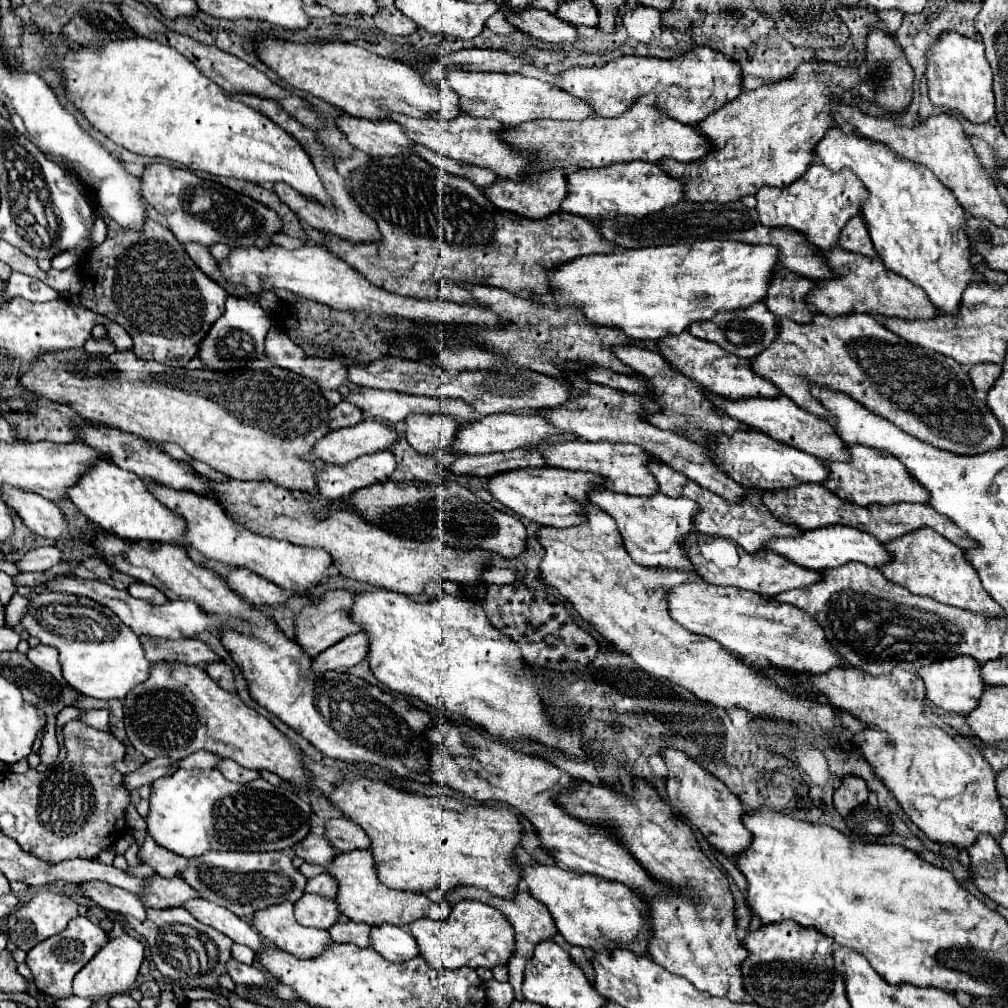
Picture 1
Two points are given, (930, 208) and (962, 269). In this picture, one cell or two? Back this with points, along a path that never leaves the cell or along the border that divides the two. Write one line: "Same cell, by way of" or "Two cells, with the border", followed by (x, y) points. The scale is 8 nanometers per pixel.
Same cell, by way of (949, 243), (947, 253)

